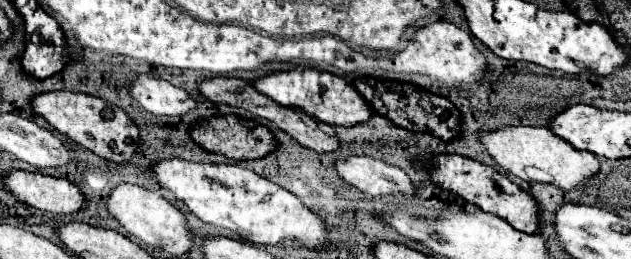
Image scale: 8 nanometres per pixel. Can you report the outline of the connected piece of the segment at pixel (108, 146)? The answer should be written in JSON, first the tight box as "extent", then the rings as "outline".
{"extent":[32,93,140,163],"outline":[[[44,93],[32,99],[32,107],[40,113],[52,127],[56,127],[62,135],[70,137],[84,149],[96,153],[102,159],[114,163],[128,163],[140,147],[140,133],[132,119],[116,105],[110,105],[98,97],[84,95],[84,93]]]}

